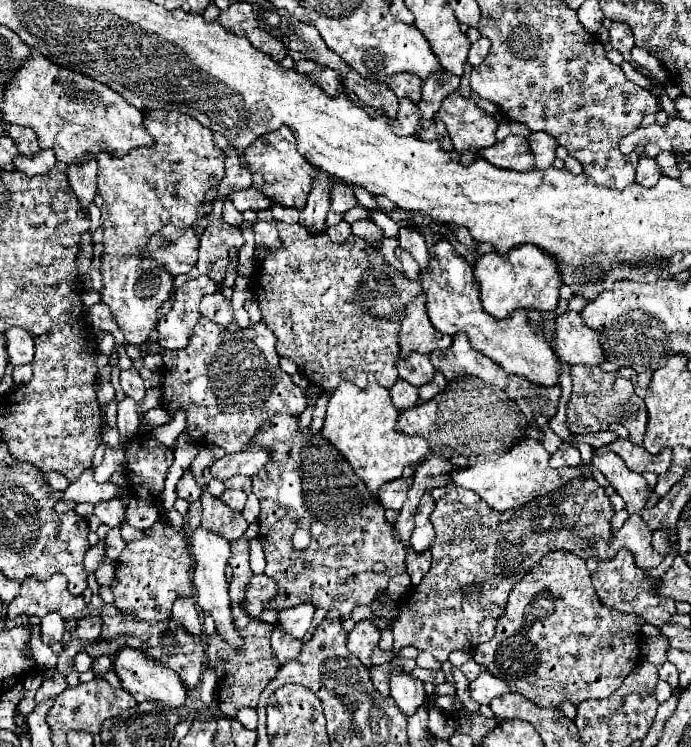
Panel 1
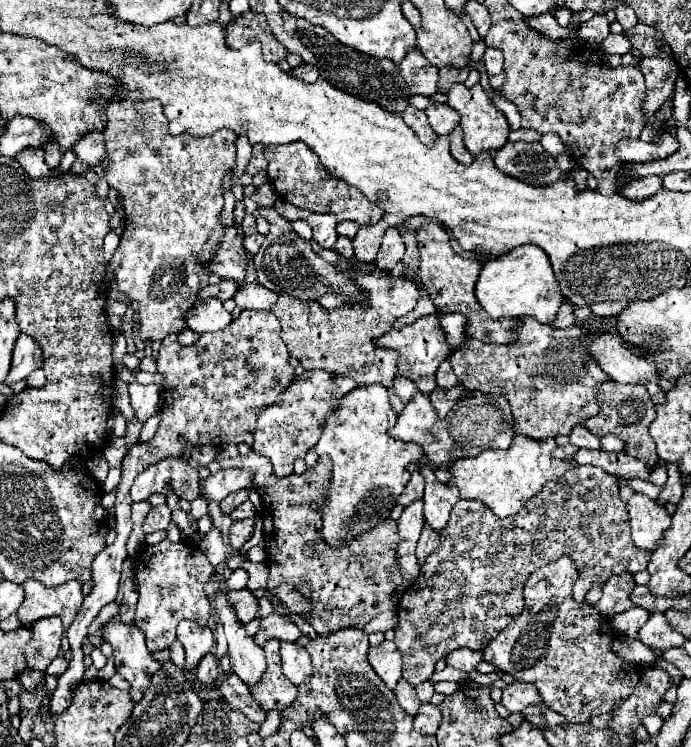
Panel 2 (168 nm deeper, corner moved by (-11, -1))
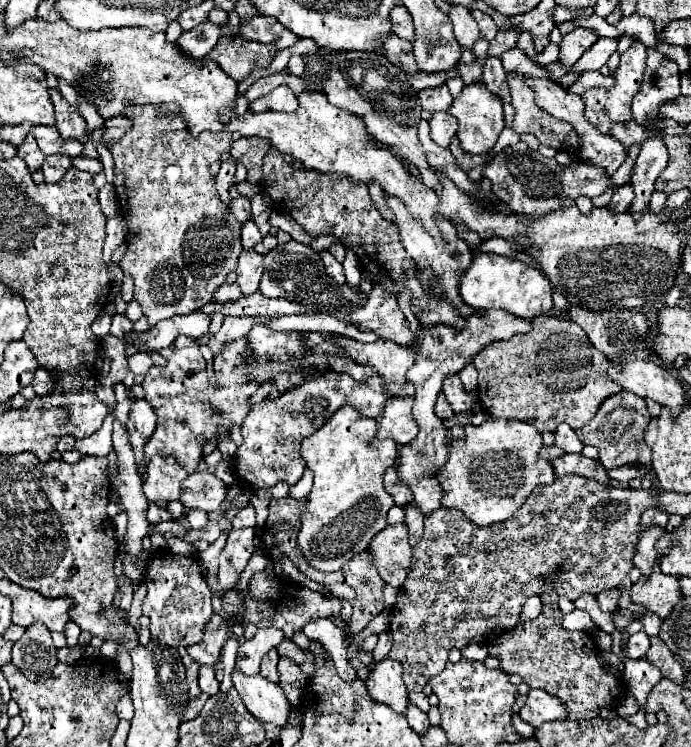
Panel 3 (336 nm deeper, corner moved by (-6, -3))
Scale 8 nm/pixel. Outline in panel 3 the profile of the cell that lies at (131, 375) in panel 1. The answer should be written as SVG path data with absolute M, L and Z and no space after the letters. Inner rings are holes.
M138 398L132 402L126 428L128 428L130 444L134 448L136 464L142 464L142 444L146 444L146 440L152 436L156 428L156 412L146 398Z

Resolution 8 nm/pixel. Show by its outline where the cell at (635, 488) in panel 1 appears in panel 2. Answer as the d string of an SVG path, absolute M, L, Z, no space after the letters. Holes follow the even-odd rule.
M633 492L631 500L627 502L627 510L631 518L633 544L645 552L657 550L667 526L671 526L671 516L667 510L639 492Z

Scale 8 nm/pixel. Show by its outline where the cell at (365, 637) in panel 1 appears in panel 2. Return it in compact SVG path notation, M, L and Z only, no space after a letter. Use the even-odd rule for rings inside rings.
M383 642L377 648L369 648L369 664L371 668L379 674L379 678L387 684L389 690L395 690L397 682L401 680L403 674L403 660L393 642Z

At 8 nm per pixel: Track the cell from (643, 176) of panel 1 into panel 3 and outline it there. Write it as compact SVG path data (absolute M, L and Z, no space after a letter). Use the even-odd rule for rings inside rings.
M624 184L614 190L614 196L612 196L612 202L608 204L608 208L614 212L626 212L632 206L632 200L634 200L634 188L632 188L632 184Z

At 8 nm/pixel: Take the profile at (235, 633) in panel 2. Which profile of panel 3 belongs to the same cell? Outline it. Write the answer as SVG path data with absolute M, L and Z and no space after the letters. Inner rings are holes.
M234 668L230 676L234 688L238 690L244 706L252 712L252 716L264 722L274 722L278 727L284 727L290 714L290 704L278 684L266 680L262 674L246 676L238 668Z

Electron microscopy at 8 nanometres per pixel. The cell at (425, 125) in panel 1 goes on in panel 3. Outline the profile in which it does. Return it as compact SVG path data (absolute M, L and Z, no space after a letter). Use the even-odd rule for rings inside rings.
M454 136L452 138L452 142L450 142L450 152L454 154L454 158L456 158L456 164L464 170L464 172L470 172L474 166L478 166L478 164L484 164L486 160L492 160L492 156L488 156L488 154L480 154L480 156L474 156L474 154L468 154L468 152L462 152L462 148L460 148L460 142L458 142L458 138Z

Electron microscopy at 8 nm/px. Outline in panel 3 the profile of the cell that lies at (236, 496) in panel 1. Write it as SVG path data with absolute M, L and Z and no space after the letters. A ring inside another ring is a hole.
M246 506L246 508L242 508L236 516L234 516L234 520L232 520L232 526L234 528L246 528L246 526L256 526L256 520L254 520L254 506Z

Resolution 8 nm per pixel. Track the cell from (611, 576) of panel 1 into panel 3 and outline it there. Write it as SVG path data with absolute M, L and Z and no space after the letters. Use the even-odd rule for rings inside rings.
M618 588L604 590L604 592L600 592L600 594L596 596L596 600L598 600L598 604L600 604L600 608L602 608L604 612L616 612L616 608L618 608L618 598L620 598L620 590L618 590Z

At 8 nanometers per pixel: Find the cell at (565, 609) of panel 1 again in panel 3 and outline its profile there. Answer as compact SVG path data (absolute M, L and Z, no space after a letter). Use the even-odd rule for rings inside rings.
M550 586L542 592L542 612L534 620L518 622L516 628L506 630L490 646L490 656L500 660L506 674L518 674L530 688L540 688L562 700L568 720L598 718L602 708L614 710L618 700L626 696L622 680L600 666L594 638L588 632L566 630L562 626L564 614L558 608L558 592Z

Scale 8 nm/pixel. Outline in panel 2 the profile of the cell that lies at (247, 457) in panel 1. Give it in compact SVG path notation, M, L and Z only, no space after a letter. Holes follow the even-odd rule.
M219 470L217 474L201 480L201 496L209 502L221 502L229 494L239 492L251 484L251 476L253 474L249 470Z

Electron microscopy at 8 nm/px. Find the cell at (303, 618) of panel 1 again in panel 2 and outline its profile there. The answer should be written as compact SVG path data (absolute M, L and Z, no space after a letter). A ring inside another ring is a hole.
M269 614L265 618L261 618L261 626L259 632L253 636L255 644L259 648L265 646L267 640L277 638L281 642L297 642L297 638L301 636L301 630L297 628L295 622L291 622L285 616L277 616L277 614Z

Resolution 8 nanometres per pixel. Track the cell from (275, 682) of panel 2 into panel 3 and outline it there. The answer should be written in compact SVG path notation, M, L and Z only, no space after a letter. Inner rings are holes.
M272 648L266 656L264 656L264 676L272 682L278 682L278 670L276 670L276 662L278 662L278 652L276 648Z

